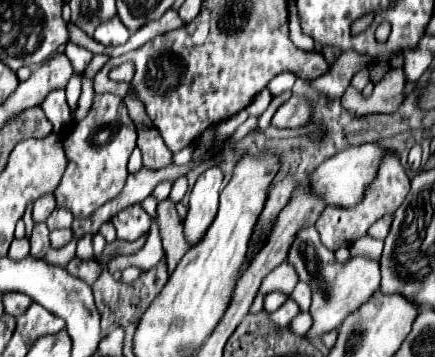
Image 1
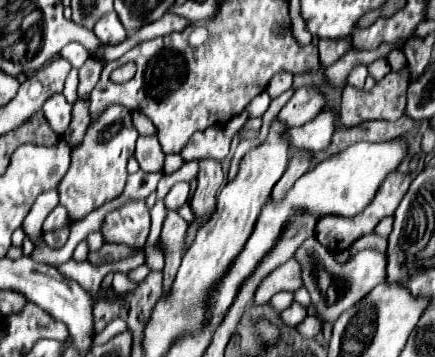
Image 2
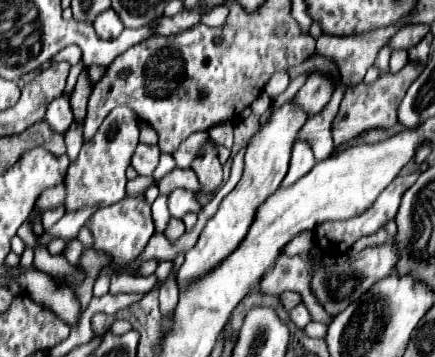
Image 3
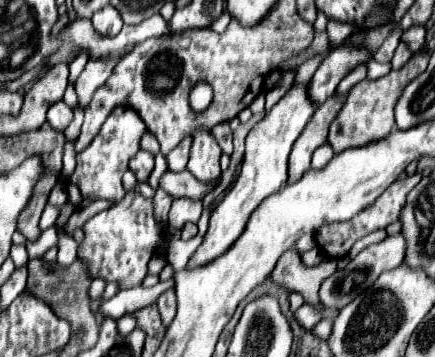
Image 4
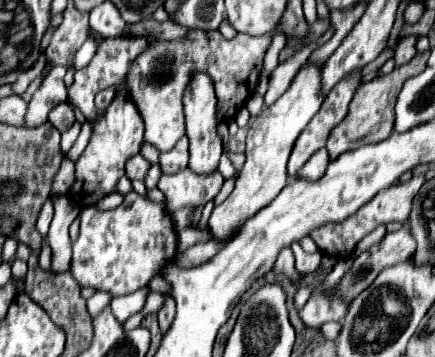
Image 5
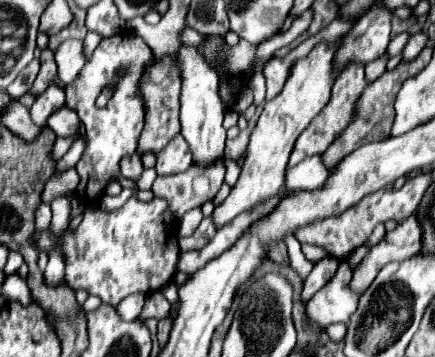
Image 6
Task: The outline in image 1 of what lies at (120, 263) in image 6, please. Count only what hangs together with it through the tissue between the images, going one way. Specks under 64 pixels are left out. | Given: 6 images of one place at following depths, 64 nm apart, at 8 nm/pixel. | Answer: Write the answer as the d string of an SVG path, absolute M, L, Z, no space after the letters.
M132 204L112 216L112 224L116 228L118 240L136 240L144 232L148 232L152 218L140 208L140 204Z

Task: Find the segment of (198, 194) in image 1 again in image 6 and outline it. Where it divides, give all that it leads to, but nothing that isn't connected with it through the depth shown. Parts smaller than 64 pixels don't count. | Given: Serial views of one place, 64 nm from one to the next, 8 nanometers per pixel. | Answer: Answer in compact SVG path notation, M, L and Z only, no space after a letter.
M182 46L178 54L182 68L182 92L180 92L182 136L190 146L194 166L212 166L214 162L220 160L226 140L226 130L222 126L224 104L218 96L218 74L206 64L206 60L198 54L196 48Z

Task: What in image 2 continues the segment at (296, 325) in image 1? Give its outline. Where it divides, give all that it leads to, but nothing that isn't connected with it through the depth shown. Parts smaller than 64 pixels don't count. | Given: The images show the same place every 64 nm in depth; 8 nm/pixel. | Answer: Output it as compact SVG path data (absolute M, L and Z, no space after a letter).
M306 316L304 318L304 322L300 322L298 326L296 326L296 330L304 336L304 338L314 338L320 330L322 330L322 324L320 324L320 320L316 320L314 316Z

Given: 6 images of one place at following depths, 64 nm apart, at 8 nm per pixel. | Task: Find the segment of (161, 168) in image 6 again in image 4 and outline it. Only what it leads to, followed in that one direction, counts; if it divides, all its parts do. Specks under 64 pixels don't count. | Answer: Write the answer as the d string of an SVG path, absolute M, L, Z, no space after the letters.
M187 136L166 156L170 171L180 172L186 169L190 156L190 146L192 146L192 137Z

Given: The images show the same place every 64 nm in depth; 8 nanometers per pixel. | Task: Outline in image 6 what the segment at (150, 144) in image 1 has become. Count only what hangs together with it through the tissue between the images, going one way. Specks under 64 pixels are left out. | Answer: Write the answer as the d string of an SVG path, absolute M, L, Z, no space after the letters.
M138 154L126 156L126 158L120 162L120 168L122 168L122 176L124 176L124 178L130 178L130 180L138 180L140 174L144 172L144 164L142 164L142 160L140 160Z

